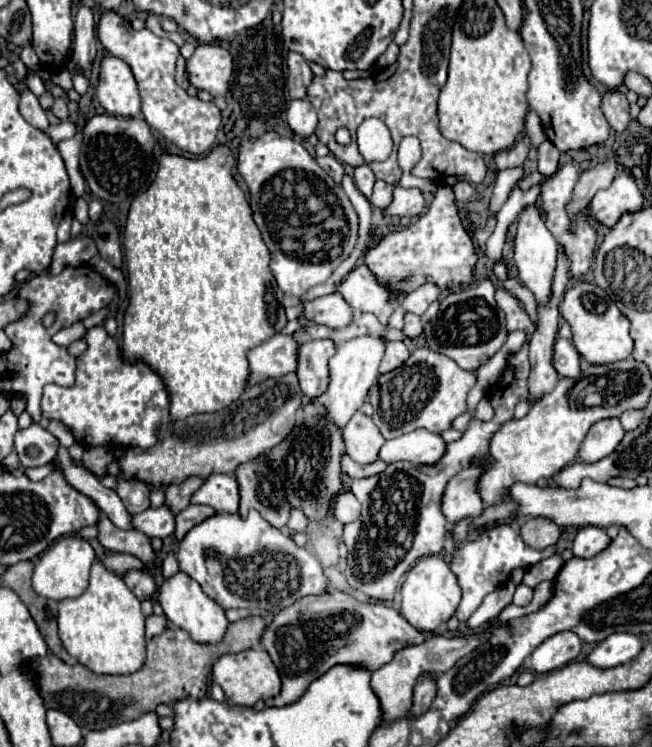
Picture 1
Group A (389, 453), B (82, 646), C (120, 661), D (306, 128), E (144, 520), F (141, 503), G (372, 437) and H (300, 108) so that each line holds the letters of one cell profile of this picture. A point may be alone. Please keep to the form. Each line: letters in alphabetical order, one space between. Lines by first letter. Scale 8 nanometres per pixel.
A
B C
D H
E
F
G

